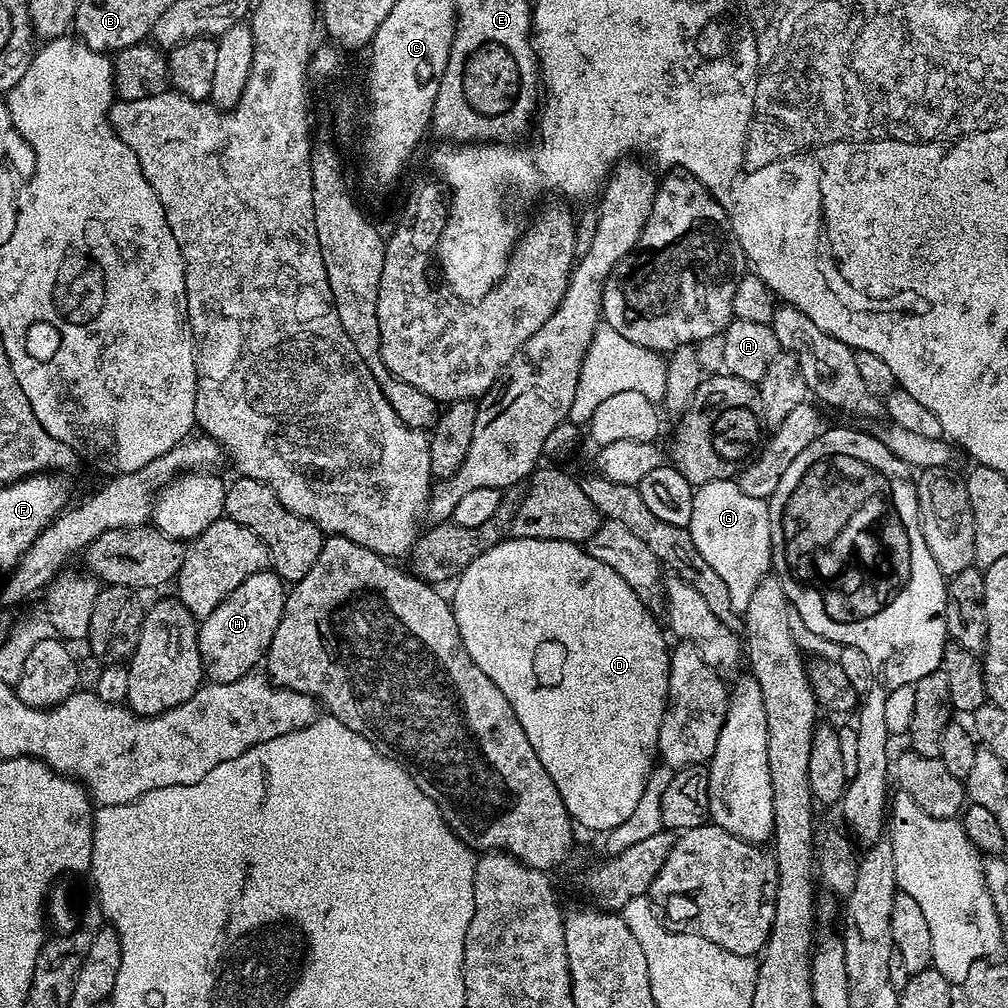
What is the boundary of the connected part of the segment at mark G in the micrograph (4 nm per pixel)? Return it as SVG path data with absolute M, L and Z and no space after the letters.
M715 479L695 489L693 513L687 526L695 548L730 590L733 611L742 614L772 561L768 503L743 494L737 481Z

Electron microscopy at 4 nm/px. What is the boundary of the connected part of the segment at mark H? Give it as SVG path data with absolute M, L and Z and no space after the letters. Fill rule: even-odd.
M265 570L252 574L221 602L206 619L199 621L198 650L202 654L204 675L213 684L233 684L242 677L249 675L256 663L263 661L268 655L268 647L274 638L274 630L278 630L278 622L284 613L285 581L275 571Z

